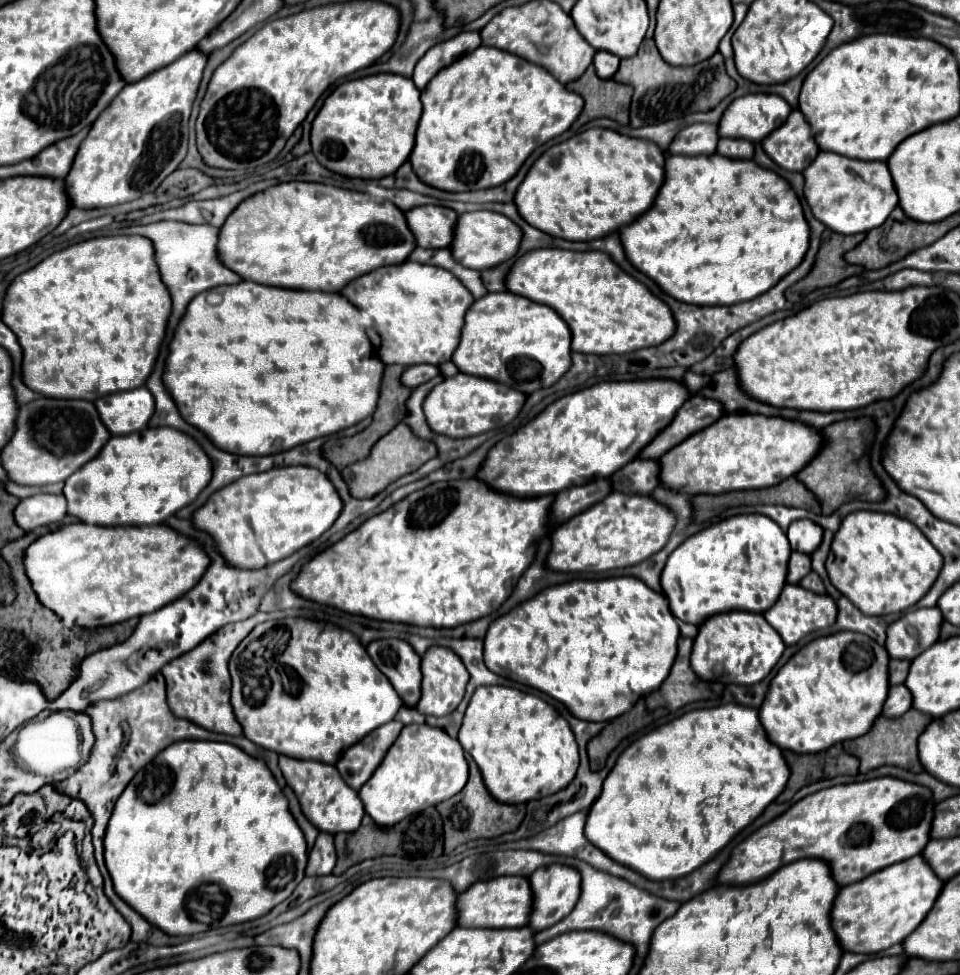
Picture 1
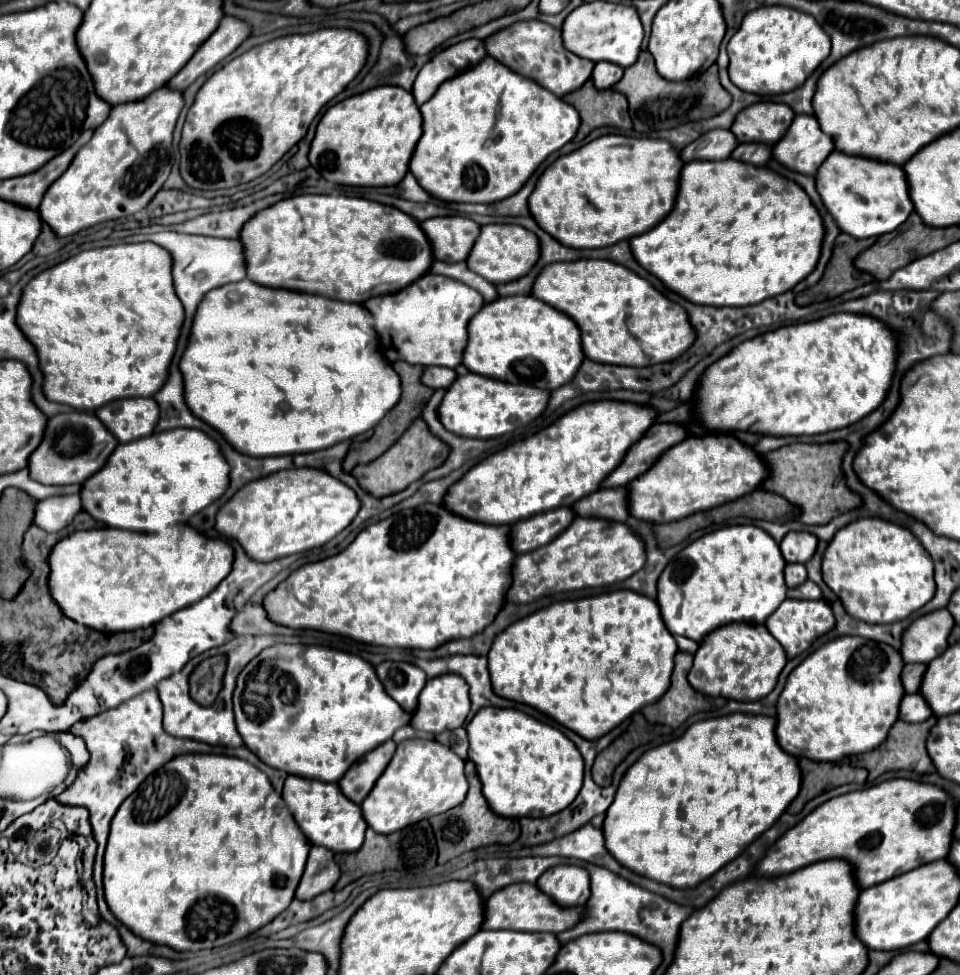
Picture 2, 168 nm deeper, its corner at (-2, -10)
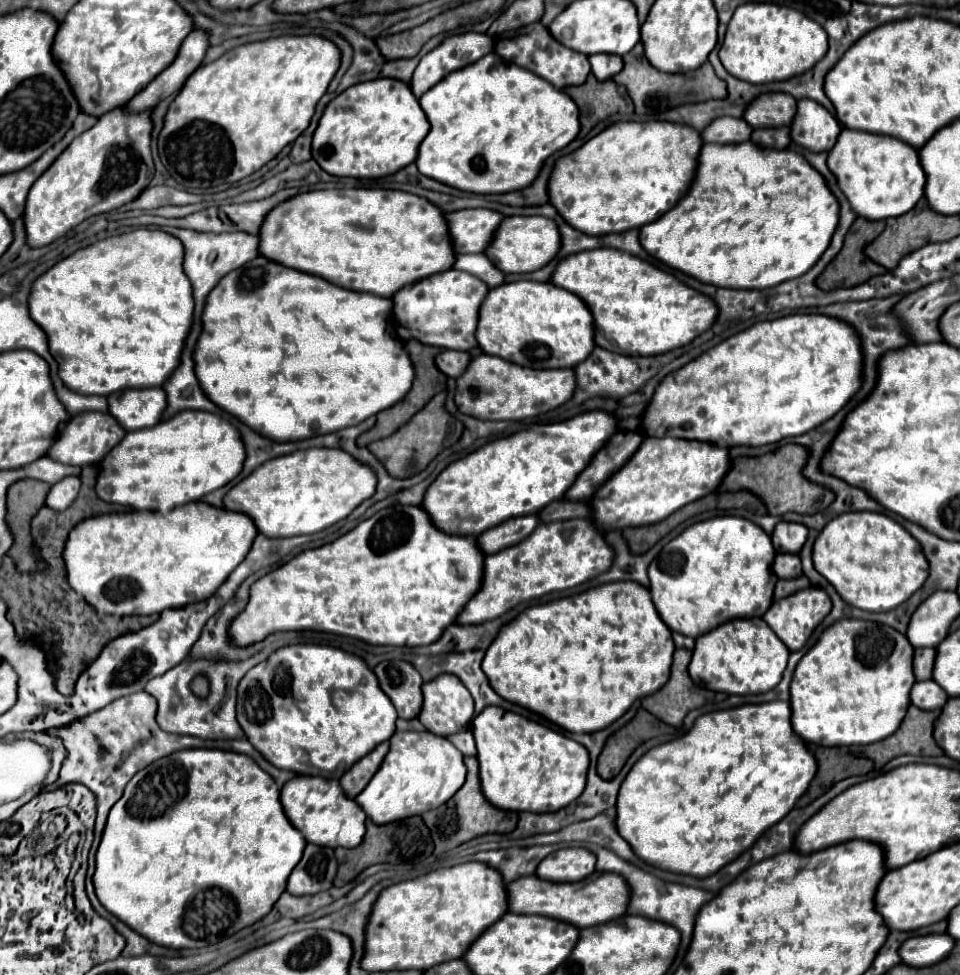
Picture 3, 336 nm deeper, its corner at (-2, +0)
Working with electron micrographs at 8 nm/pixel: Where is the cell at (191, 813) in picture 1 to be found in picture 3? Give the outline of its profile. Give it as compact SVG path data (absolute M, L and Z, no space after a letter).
M213 748L179 750L149 764L139 774L135 774L133 780L125 786L121 800L111 808L107 826L103 830L103 838L97 850L97 870L93 876L95 894L99 902L113 916L123 920L131 930L139 932L141 936L147 936L151 942L167 948L203 948L219 942L223 936L229 936L233 932L239 932L245 926L255 924L265 914L269 914L273 904L285 892L289 874L299 864L305 844L307 842L303 840L301 832L297 832L297 828L289 824L283 812L283 806L279 800L279 786L265 770L257 766L257 762L251 756L239 754L239 752L227 752L227 750L213 750Z

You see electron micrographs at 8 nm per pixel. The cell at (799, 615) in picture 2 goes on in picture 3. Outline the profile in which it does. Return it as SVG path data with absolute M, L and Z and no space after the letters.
M809 586L805 590L799 590L791 596L779 598L771 604L771 608L767 610L767 614L763 616L763 620L771 626L771 630L785 642L785 646L789 650L801 650L803 644L807 642L807 638L811 636L811 632L823 622L823 618L831 612L831 600L829 596L815 586Z

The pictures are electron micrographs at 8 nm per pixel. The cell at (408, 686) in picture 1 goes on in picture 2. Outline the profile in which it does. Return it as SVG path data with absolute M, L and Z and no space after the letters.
M383 662L375 668L385 692L409 714L417 708L417 696L423 690L427 676L413 664L407 662Z

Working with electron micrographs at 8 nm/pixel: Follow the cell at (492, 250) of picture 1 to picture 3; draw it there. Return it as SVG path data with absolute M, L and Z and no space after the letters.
M507 216L501 220L499 228L495 230L495 238L489 242L489 246L483 250L483 254L491 260L493 266L497 266L501 272L535 272L543 268L559 250L559 230L555 228L553 220L547 220L543 216Z

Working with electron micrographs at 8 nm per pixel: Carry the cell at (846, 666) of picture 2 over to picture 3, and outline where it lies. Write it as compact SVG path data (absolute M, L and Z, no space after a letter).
M843 618L829 626L815 646L799 660L793 680L791 680L791 726L795 734L811 744L819 746L851 746L851 744L873 744L891 736L907 708L909 708L909 690L915 684L911 672L913 648L905 634L875 622Z

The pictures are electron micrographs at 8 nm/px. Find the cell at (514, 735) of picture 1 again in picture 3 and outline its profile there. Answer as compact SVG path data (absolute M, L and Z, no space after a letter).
M487 706L473 720L481 784L487 800L501 810L555 812L585 788L589 752L561 732L521 714Z

